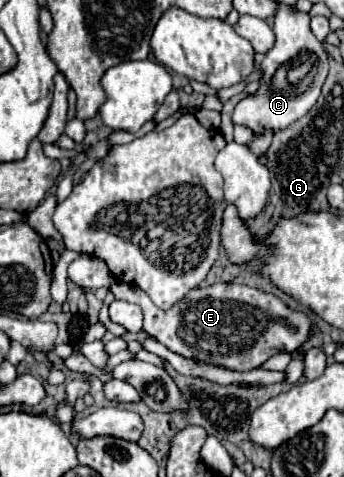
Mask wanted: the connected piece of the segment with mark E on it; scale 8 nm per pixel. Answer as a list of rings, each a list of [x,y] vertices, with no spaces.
[[[215,283],[191,289],[177,305],[163,311],[135,285],[129,285],[129,301],[143,309],[143,331],[163,343],[173,353],[189,359],[213,363],[233,371],[261,367],[277,351],[297,351],[307,339],[311,321],[299,311],[291,311],[281,299],[259,289],[237,283]]]

